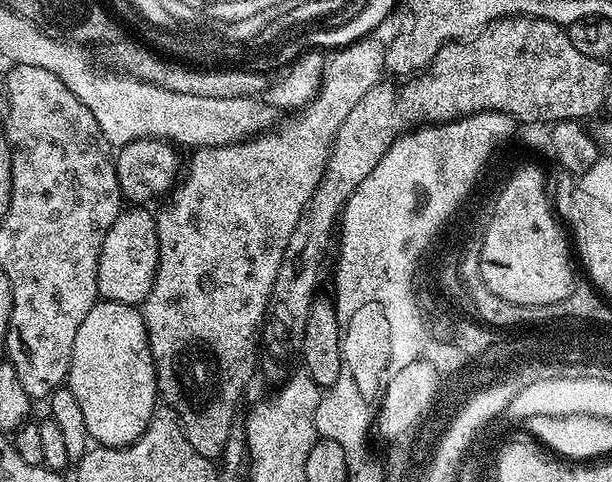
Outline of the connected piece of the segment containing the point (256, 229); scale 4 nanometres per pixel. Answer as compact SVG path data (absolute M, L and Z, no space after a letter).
M368 35L362 40L348 44L346 48L336 49L332 53L333 57L331 55L328 57L325 73L321 79L321 88L317 91L316 98L307 107L282 119L268 132L261 132L257 136L249 137L248 140L239 141L238 144L196 149L190 155L193 157L190 158L189 165L186 168L184 165L183 175L180 177L179 183L168 193L167 199L164 201L166 204L162 206L161 212L156 213L159 262L157 263L155 282L151 286L151 294L147 294L145 303L140 305L139 311L145 320L160 399L177 416L177 420L185 432L187 442L191 442L191 446L195 446L195 450L199 450L199 454L203 454L203 458L208 460L216 461L223 454L232 419L239 412L248 380L255 374L255 369L258 367L259 333L262 324L265 323L265 314L269 310L271 290L275 286L275 274L279 274L279 262L283 262L283 250L287 250L287 241L291 239L291 230L295 230L295 222L299 222L303 210L309 204L309 199L313 197L323 178L325 167L329 161L329 151L333 148L335 134L339 130L339 126L343 126L343 118L347 118L347 114L351 114L352 108L358 104L359 98L363 98L363 94L367 94L367 90L371 90L376 84L382 83L381 72L386 71L386 45L373 39L372 35Z

